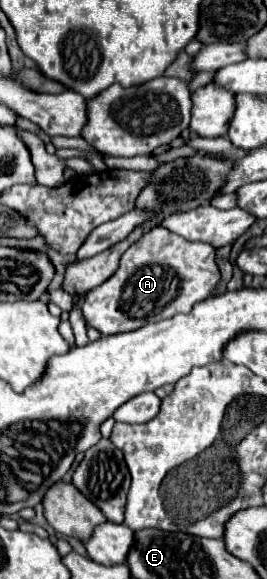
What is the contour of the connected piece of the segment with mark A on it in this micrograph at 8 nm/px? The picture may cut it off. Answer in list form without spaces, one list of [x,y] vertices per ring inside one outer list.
[[[158,226],[146,232],[134,246],[126,250],[126,254],[122,254],[120,268],[116,270],[114,276],[110,276],[106,282],[86,292],[82,300],[82,312],[86,322],[92,328],[100,330],[102,334],[130,332],[130,330],[142,328],[144,324],[172,318],[178,312],[190,312],[194,304],[210,296],[210,292],[216,288],[218,282],[220,282],[220,270],[216,266],[216,250],[210,244],[188,242],[182,236],[170,232],[168,228]]]

